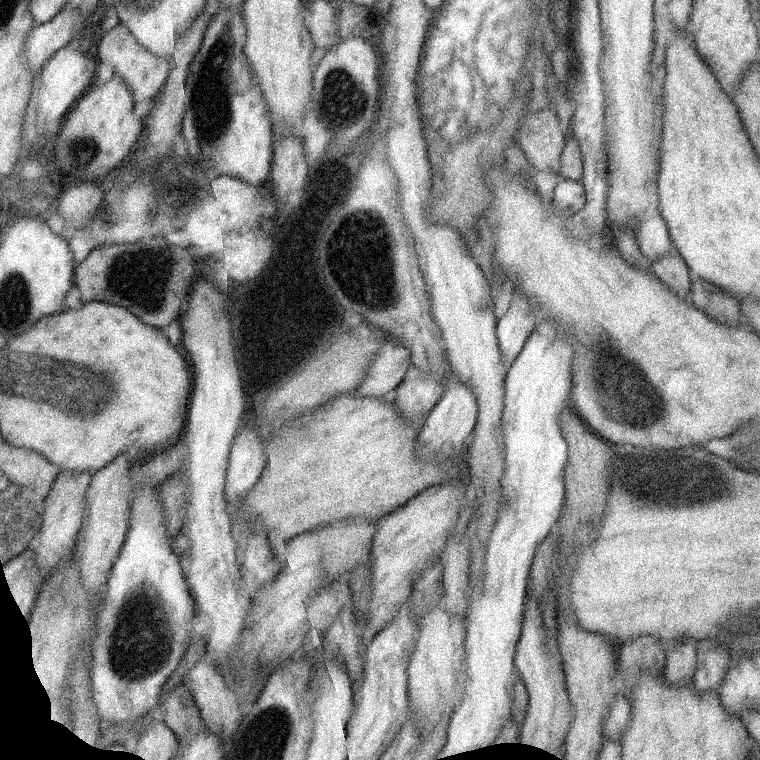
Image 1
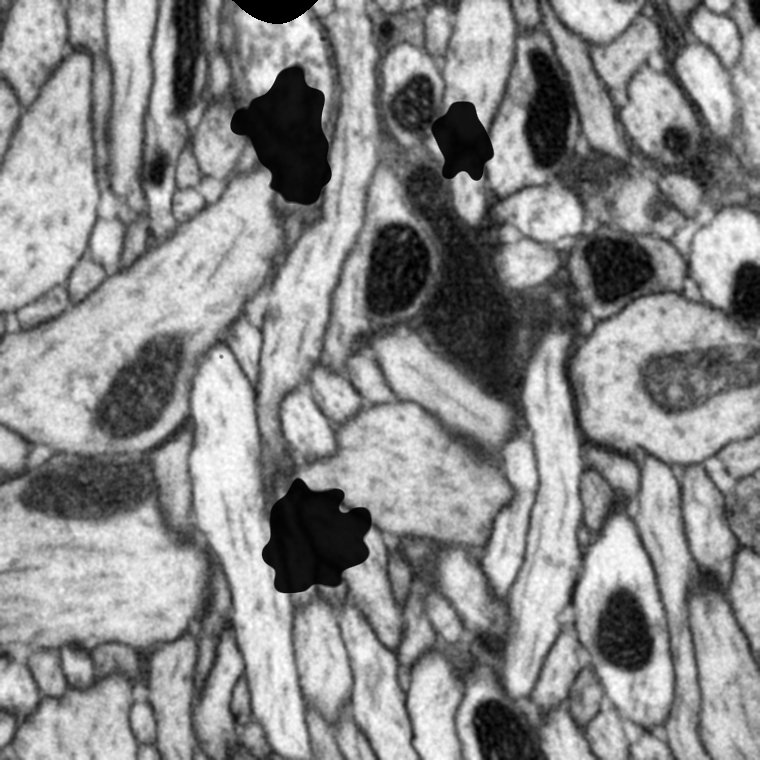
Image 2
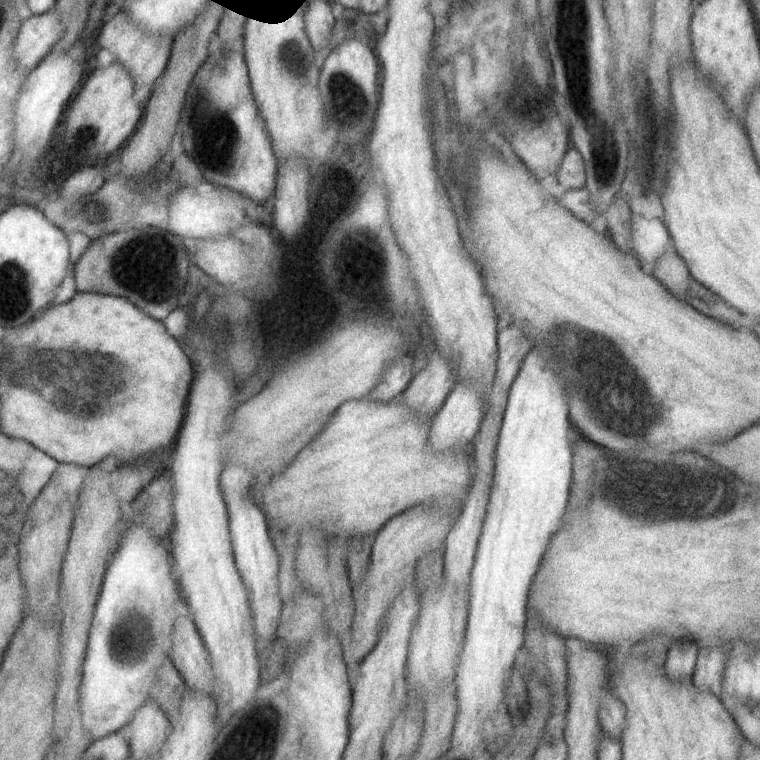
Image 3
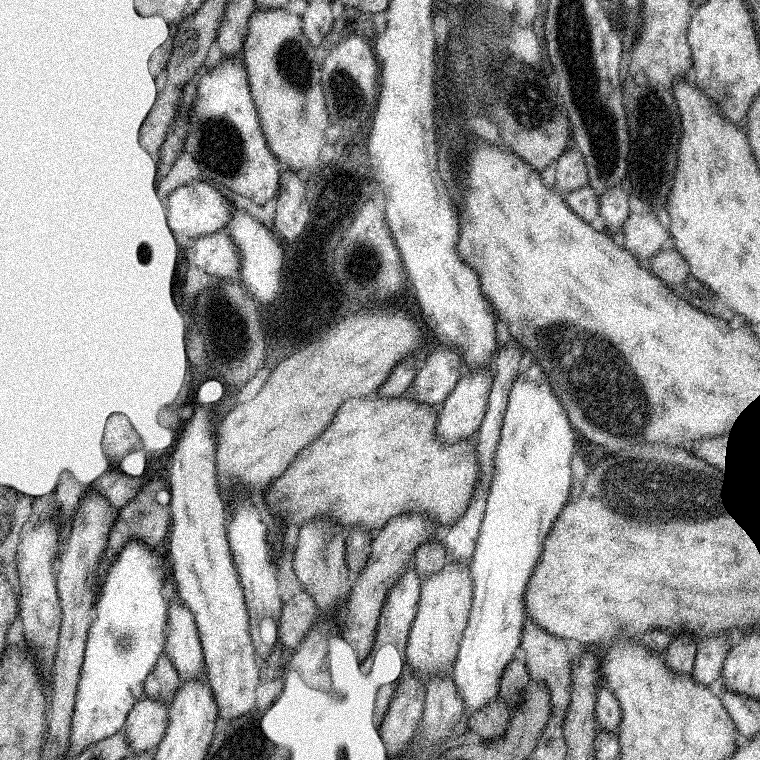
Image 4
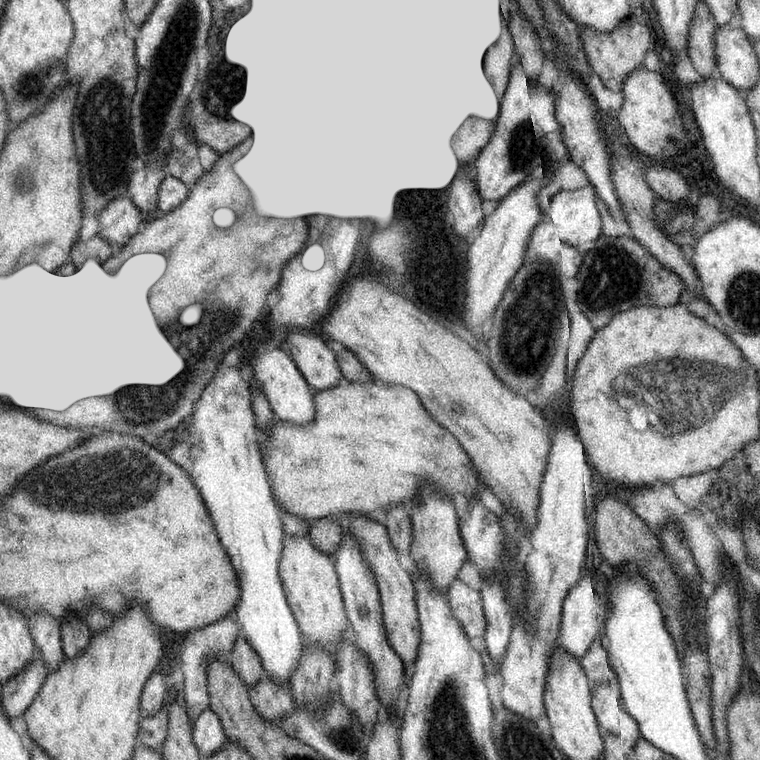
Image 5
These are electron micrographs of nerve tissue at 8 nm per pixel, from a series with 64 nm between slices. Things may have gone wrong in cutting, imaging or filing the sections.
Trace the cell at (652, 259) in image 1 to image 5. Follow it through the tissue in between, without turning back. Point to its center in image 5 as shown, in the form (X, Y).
(120, 220)

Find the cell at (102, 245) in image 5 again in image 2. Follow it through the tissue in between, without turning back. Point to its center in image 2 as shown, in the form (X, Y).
(86, 276)

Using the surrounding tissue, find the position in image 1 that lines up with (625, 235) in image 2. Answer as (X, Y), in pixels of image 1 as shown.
(136, 244)

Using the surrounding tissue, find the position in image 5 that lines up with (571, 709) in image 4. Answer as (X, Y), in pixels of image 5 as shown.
(186, 698)

